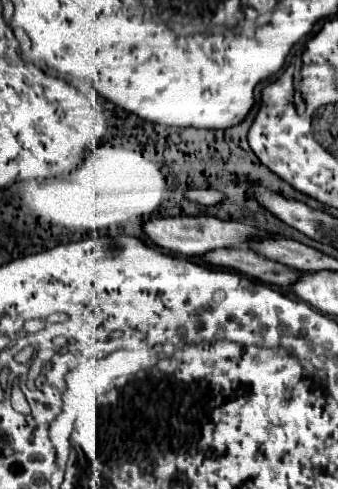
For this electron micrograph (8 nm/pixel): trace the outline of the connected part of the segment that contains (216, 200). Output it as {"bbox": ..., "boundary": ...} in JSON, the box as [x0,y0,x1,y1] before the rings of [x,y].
{"bbox":[187,189,225,205],"boundary":[[[203,189],[203,191],[189,191],[187,197],[191,201],[197,201],[201,205],[219,205],[223,203],[225,195],[221,191],[215,191],[215,189]]]}

